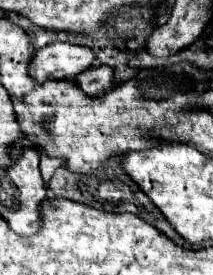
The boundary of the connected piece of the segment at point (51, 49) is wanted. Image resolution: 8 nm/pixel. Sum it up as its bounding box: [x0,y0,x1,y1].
[28,42,94,82]

